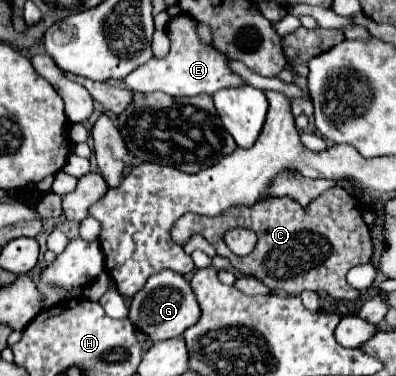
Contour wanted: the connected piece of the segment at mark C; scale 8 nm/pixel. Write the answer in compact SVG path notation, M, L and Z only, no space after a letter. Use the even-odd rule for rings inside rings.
M340 188L326 190L324 194L314 198L308 208L302 208L294 198L282 196L282 198L266 198L264 202L256 202L254 206L232 206L216 218L184 214L172 228L172 240L182 246L192 234L202 234L216 248L216 252L220 256L226 256L232 262L232 266L236 270L240 270L242 274L262 280L270 290L284 290L292 296L300 294L304 290L312 290L312 292L328 294L334 300L354 302L360 298L360 290L346 284L346 272L356 264L364 264L364 262L372 260L372 244L368 238L368 226L364 224L364 220L360 216L360 204L356 202L356 198L352 198L346 190L340 190ZM236 226L250 228L258 234L258 244L256 244L254 252L248 256L242 256L242 258L234 256L222 240L224 232L230 228L236 228Z

